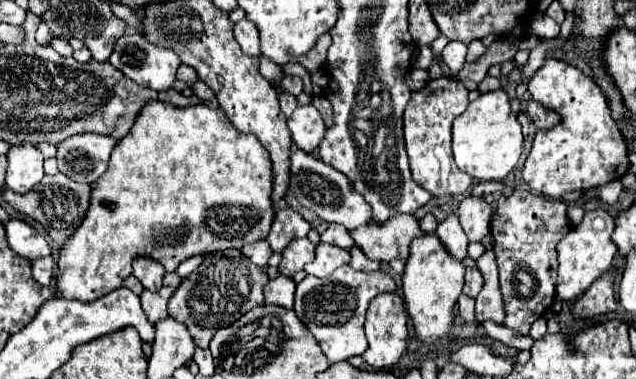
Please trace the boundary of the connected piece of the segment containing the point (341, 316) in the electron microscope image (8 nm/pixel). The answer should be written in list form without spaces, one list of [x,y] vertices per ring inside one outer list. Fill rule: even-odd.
[[[341,265],[325,283],[325,279],[307,275],[297,283],[295,293],[295,313],[315,335],[319,347],[331,363],[345,361],[353,355],[363,355],[367,349],[367,339],[363,333],[363,321],[369,301],[385,291],[395,291],[395,281],[389,273],[383,271],[355,271],[349,265]],[[333,287],[333,289],[331,289]]]

